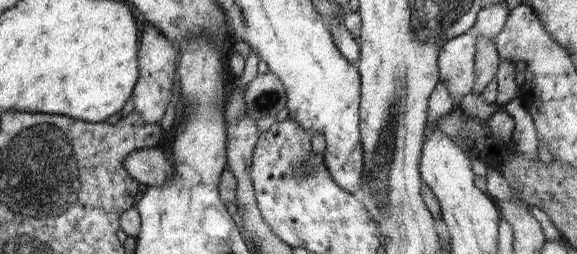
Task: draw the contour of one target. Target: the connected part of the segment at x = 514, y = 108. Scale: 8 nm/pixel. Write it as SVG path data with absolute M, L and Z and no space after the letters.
M520 97L514 98L506 104L506 110L513 116L515 122L511 140L529 161L539 159L537 157L539 134L525 103Z

